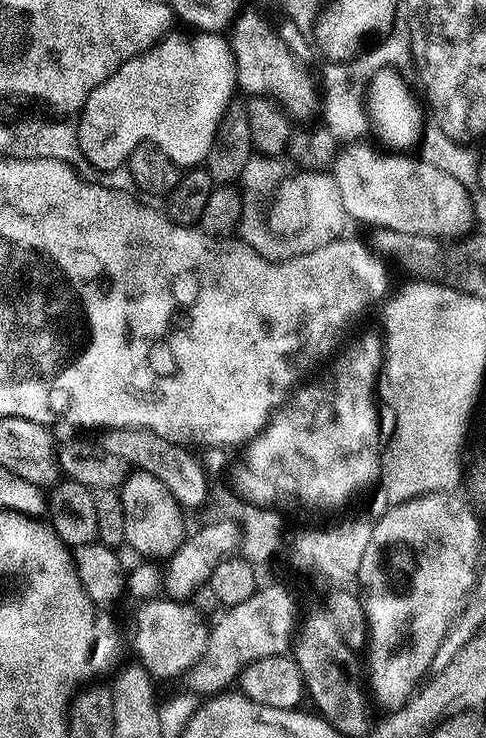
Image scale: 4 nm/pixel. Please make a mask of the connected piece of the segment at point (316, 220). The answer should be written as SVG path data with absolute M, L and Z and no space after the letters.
M253 155L238 181L243 201L239 235L259 256L273 262L325 248L331 240L345 235L346 217L335 175L324 170L291 172L284 162L280 158Z

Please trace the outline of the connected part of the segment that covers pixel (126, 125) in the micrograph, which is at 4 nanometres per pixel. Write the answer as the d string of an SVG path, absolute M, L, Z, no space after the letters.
M197 31L188 34L192 36L176 35L165 36L149 52L126 62L86 98L84 107L78 113L76 137L82 154L86 154L86 158L98 170L109 172L125 167L135 148L147 144L161 148L178 166L203 165L207 161L208 152L216 143L220 120L227 112L228 105L233 103L232 91L235 93L238 88L234 54L231 43L215 32Z

